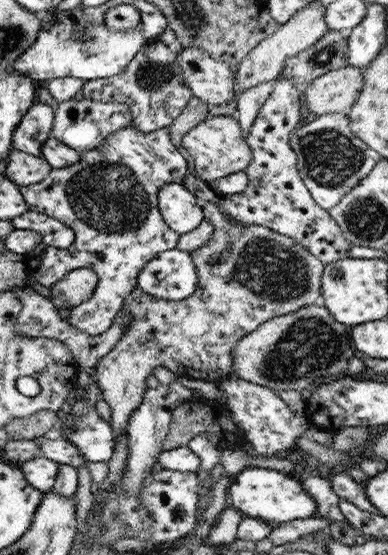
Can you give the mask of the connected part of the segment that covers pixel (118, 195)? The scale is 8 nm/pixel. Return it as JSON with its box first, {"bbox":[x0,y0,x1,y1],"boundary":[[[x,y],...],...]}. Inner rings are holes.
{"bbox":[20,124,188,336],"boundary":[[[131,124],[109,135],[96,149],[80,151],[80,159],[68,168],[51,169],[44,181],[34,185],[20,186],[20,193],[29,210],[54,218],[72,229],[75,241],[67,249],[39,244],[25,255],[27,277],[44,287],[51,288],[72,270],[91,269],[97,273],[97,287],[84,304],[70,308],[66,321],[70,326],[91,336],[99,336],[110,329],[117,313],[124,305],[125,297],[137,287],[137,275],[152,259],[164,251],[176,249],[180,235],[170,229],[163,220],[158,206],[160,189],[170,183],[181,184],[188,171],[186,159],[171,142],[169,128],[163,127],[144,133]]]}

